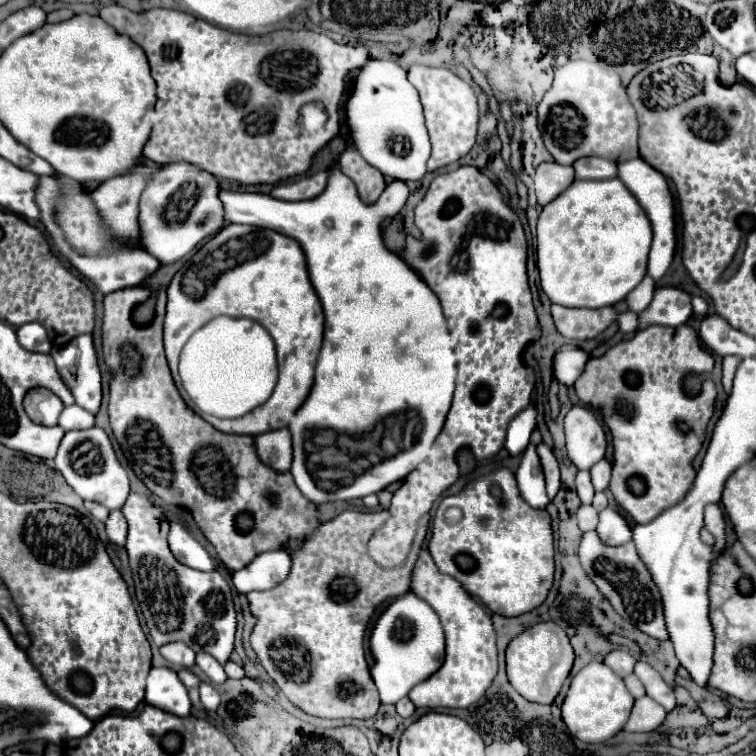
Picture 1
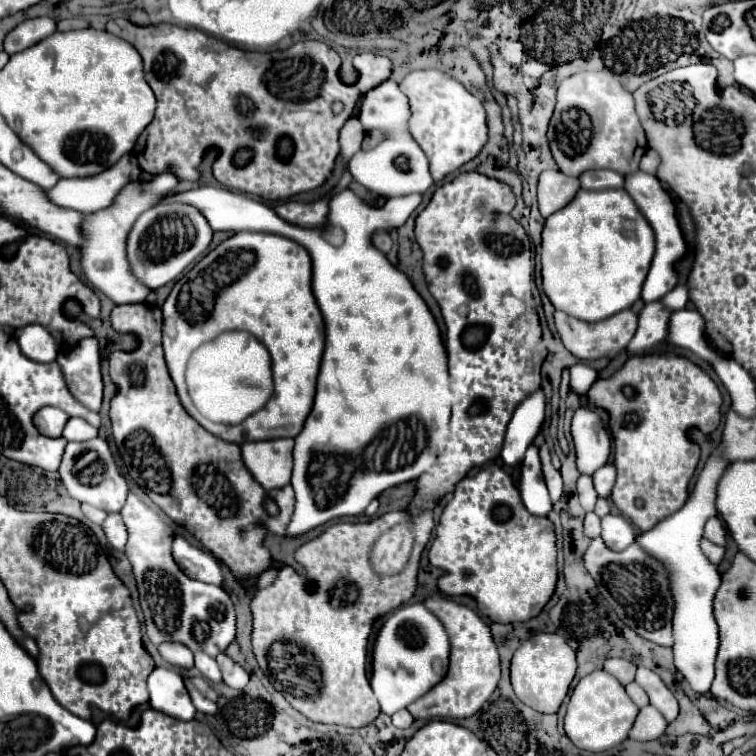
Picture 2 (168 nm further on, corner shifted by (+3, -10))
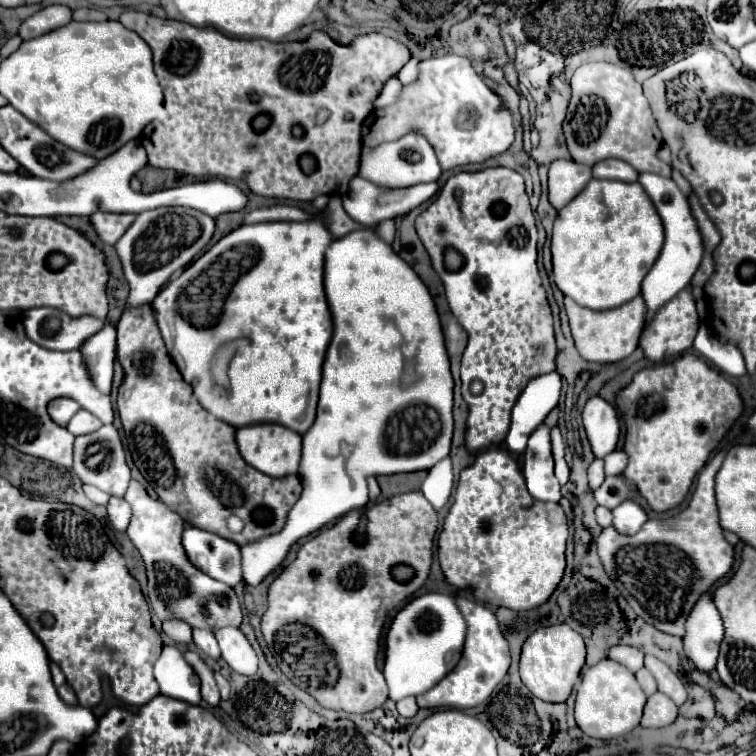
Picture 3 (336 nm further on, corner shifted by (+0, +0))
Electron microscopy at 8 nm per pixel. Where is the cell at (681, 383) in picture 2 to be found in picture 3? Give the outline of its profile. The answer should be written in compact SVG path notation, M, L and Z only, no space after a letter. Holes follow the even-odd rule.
M690 352L674 362L636 372L634 380L616 394L616 404L626 424L628 466L622 476L636 486L654 512L668 512L684 502L696 472L742 412L734 384Z

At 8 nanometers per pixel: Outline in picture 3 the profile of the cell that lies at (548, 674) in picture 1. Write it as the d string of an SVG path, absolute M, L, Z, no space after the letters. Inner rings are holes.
M556 624L534 630L524 646L520 656L520 678L524 686L544 702L566 702L572 692L572 686L584 666L584 640L578 632L568 628L568 624Z

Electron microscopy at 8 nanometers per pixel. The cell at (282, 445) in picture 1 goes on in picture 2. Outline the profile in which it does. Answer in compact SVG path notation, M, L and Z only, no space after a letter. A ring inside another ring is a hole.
M291 438L241 444L245 466L265 490L283 488L289 484L291 468L293 468L291 452L293 452Z

